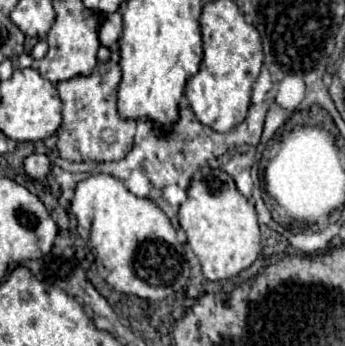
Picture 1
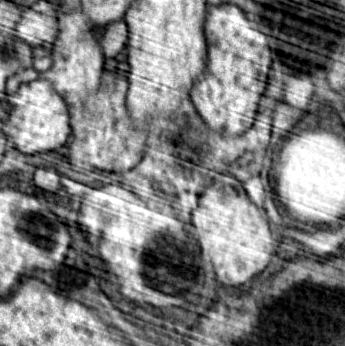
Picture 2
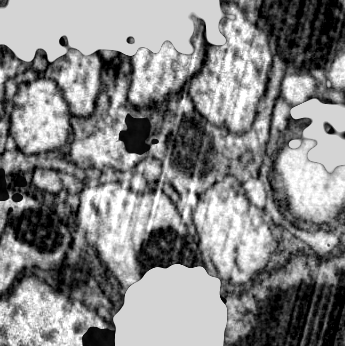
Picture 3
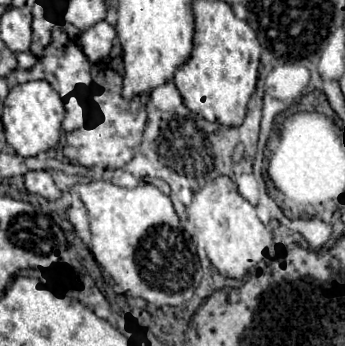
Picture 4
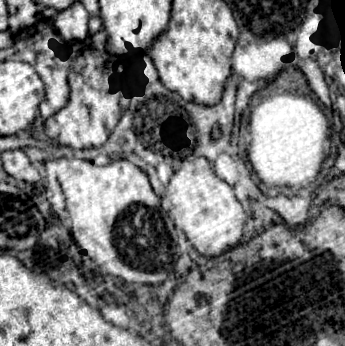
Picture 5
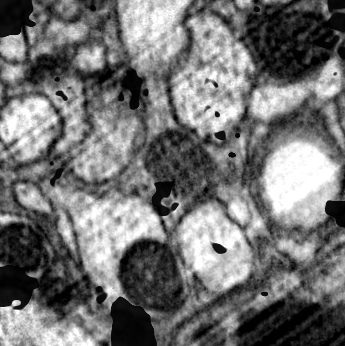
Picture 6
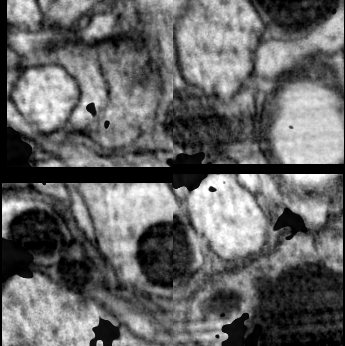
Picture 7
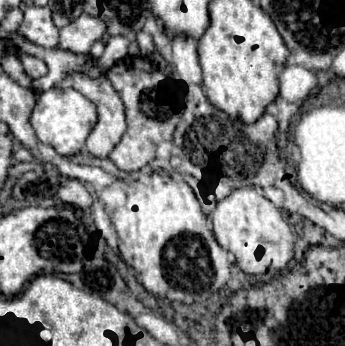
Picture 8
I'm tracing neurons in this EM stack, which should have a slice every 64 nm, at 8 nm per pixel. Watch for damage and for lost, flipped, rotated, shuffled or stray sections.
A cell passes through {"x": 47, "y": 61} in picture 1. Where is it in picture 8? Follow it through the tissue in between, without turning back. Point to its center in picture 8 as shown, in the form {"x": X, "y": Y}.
{"x": 111, "y": 124}

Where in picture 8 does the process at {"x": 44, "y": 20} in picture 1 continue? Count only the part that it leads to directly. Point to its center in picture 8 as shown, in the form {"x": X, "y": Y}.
{"x": 37, "y": 28}

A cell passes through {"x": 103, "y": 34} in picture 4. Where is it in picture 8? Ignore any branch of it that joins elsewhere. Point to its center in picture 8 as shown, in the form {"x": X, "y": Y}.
{"x": 117, "y": 50}

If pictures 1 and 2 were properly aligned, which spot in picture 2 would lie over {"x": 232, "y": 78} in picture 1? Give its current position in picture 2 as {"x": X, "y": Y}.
{"x": 239, "y": 85}

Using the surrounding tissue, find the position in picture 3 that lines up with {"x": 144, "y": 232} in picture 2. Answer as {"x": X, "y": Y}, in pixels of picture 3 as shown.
{"x": 144, "y": 232}

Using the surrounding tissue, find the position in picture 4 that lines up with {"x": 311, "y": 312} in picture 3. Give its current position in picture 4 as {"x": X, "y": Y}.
{"x": 308, "y": 307}

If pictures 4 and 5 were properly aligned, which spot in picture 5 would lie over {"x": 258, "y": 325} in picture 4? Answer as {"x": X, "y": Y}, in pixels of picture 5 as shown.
{"x": 236, "y": 305}

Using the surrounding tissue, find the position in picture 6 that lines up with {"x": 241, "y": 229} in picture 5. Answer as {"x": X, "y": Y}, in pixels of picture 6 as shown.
{"x": 249, "y": 271}

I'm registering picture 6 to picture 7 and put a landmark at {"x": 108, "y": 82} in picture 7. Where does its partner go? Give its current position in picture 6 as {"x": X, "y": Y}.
{"x": 92, "y": 115}

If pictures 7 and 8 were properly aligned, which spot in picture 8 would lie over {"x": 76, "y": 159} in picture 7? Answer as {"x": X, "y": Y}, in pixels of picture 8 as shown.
{"x": 93, "y": 182}

